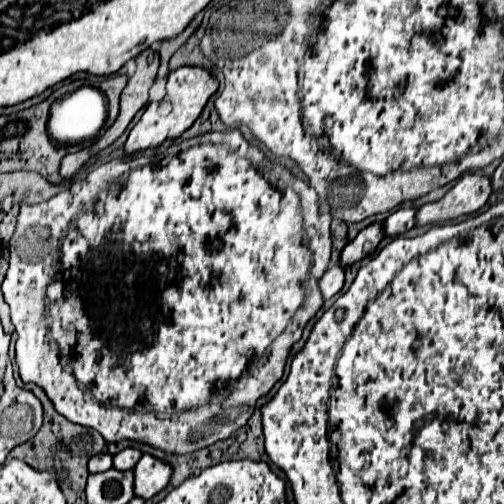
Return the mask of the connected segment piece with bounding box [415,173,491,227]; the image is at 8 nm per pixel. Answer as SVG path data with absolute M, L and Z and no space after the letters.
M463 175L451 191L433 203L425 203L417 209L417 227L453 221L461 215L469 215L479 211L491 195L491 179L481 175Z

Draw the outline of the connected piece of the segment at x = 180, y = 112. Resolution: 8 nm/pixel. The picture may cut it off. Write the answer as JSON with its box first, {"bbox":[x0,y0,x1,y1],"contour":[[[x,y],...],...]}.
{"bbox":[123,67,219,153],"contour":[[[181,67],[173,73],[169,73],[167,93],[165,93],[163,101],[153,101],[153,103],[147,105],[145,113],[133,125],[133,129],[131,129],[131,133],[125,141],[125,147],[123,147],[125,153],[135,153],[135,151],[143,151],[143,149],[149,149],[149,147],[159,147],[167,139],[181,137],[195,123],[195,119],[203,111],[209,97],[217,91],[217,87],[219,87],[217,79],[213,79],[201,67]]]}

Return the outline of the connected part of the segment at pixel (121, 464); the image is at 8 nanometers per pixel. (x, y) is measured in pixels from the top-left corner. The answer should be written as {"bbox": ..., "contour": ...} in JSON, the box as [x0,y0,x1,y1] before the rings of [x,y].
{"bbox":[113,447,141,471],"contour":[[[127,447],[113,457],[113,467],[119,471],[127,471],[127,469],[133,469],[139,459],[141,459],[141,451],[135,447]]]}

